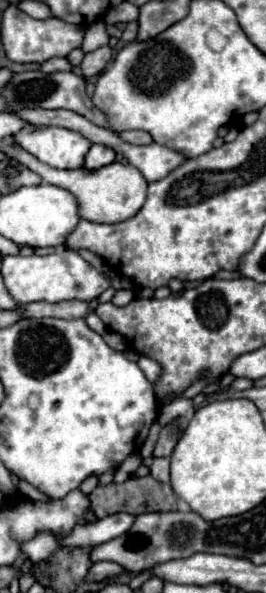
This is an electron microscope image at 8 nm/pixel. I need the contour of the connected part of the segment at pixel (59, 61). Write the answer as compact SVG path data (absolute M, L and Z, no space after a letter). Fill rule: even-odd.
M50 58L48 62L40 64L40 70L50 74L50 72L56 72L56 70L72 70L72 66L68 66L66 58Z

